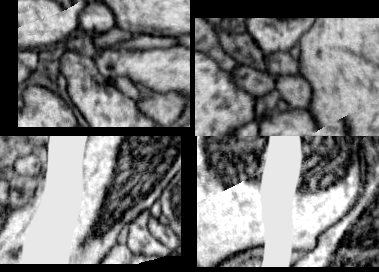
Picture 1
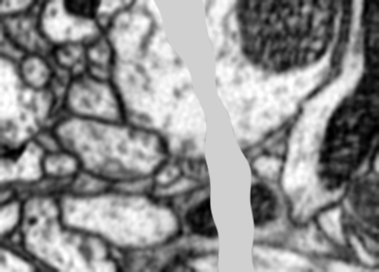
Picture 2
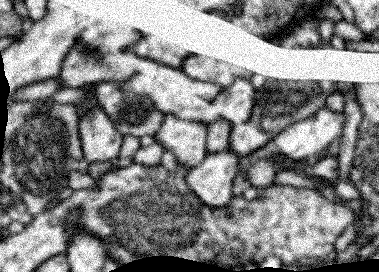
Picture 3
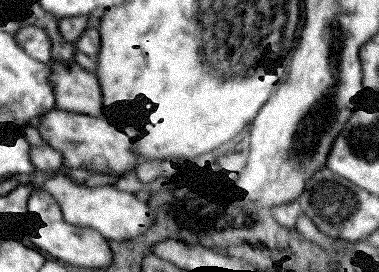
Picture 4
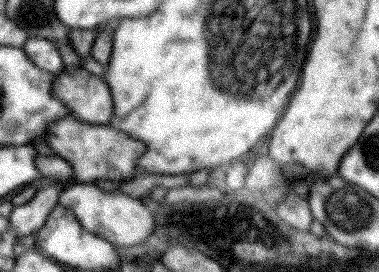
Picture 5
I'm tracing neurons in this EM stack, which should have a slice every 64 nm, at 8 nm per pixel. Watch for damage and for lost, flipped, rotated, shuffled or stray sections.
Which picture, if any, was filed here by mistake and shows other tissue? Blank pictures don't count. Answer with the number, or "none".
3

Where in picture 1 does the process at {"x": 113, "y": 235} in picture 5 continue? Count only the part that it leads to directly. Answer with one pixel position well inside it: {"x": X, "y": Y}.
{"x": 175, "y": 70}

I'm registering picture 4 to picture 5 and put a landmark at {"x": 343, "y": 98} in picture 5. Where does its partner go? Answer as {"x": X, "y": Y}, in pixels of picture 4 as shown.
{"x": 326, "y": 86}

